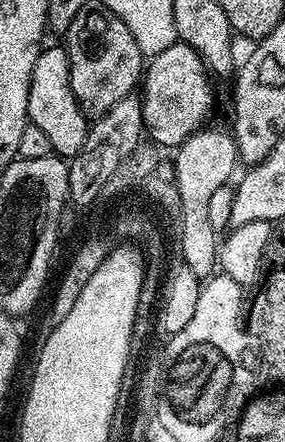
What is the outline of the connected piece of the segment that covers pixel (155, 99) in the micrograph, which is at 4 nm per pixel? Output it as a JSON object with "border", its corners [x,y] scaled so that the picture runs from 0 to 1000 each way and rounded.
{"border":[[[625,93],[533,127],[502,161],[495,238],[519,312],[568,335],[618,337],[663,305],[723,285],[719,267],[747,251],[744,183],[716,138],[670,102]]]}

